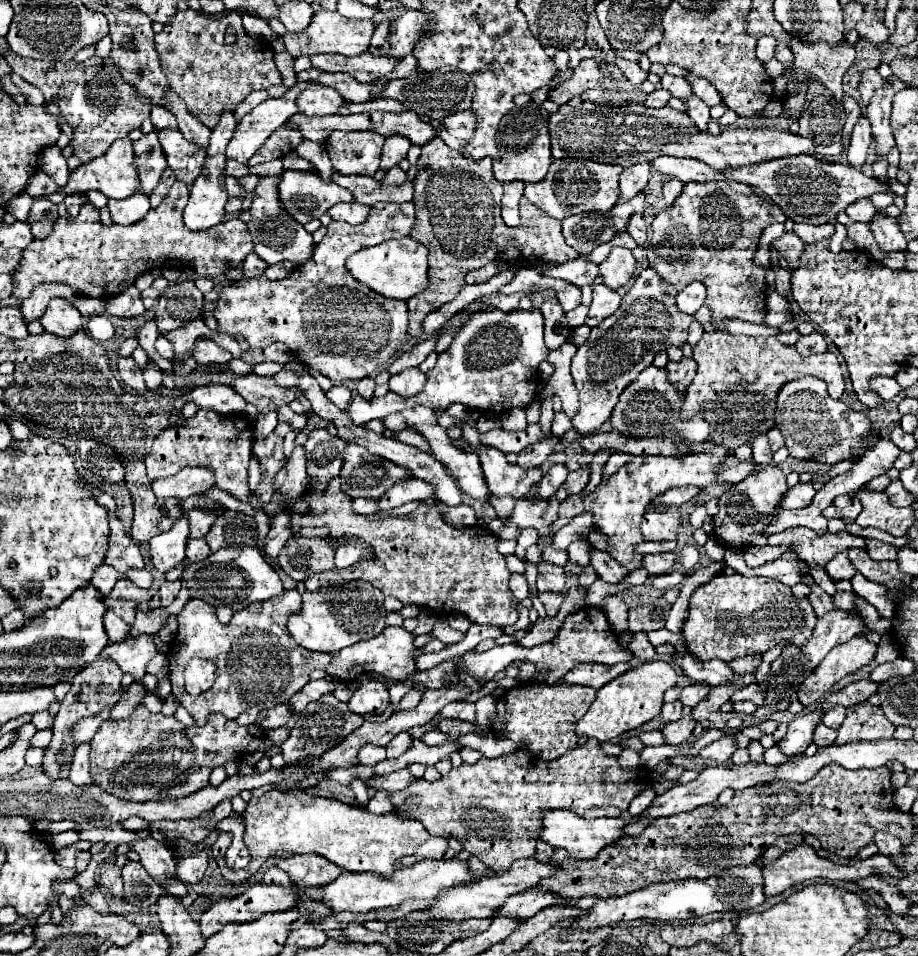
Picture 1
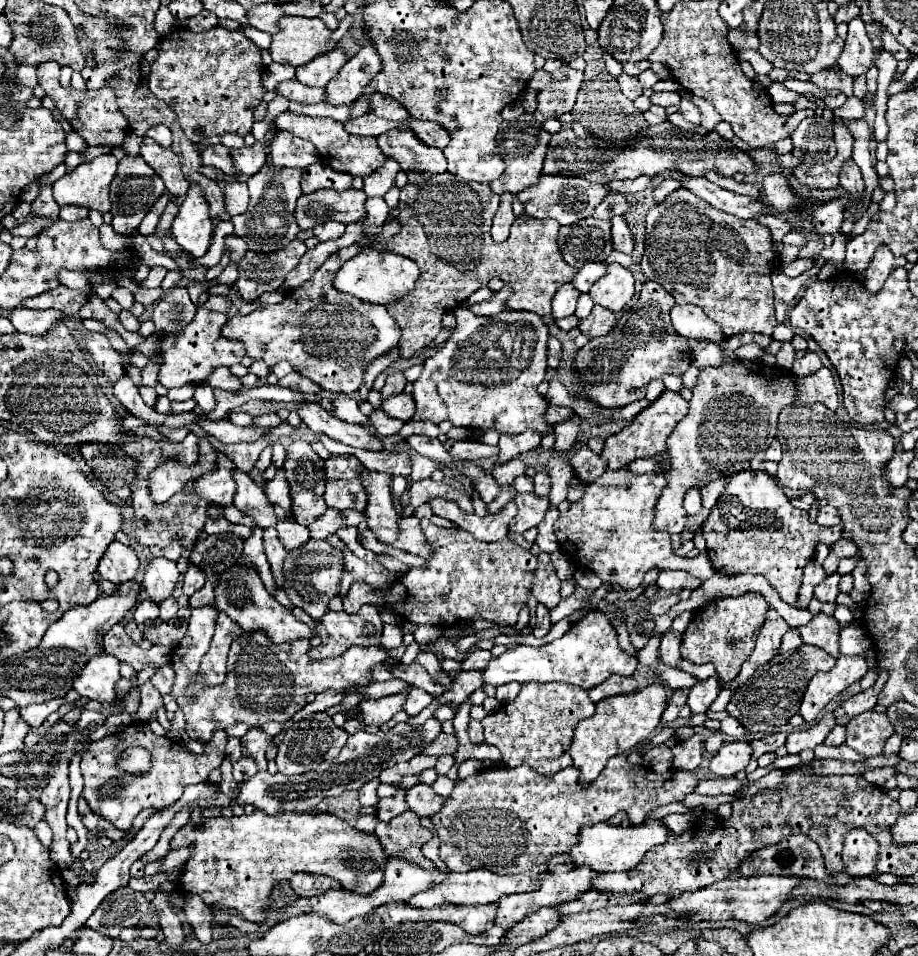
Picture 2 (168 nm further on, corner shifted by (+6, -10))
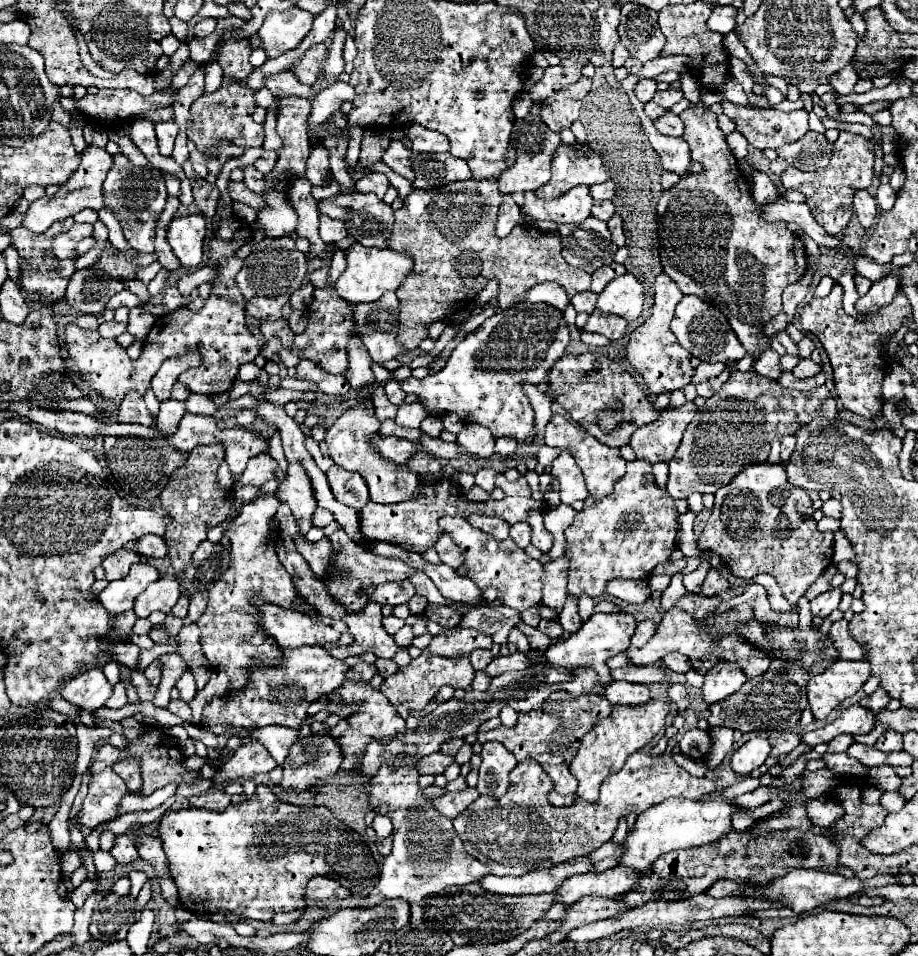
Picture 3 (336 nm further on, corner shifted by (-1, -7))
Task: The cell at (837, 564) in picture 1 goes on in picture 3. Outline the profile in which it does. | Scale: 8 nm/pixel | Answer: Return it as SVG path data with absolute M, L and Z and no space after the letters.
M831 588L825 594L819 594L815 600L811 600L811 614L819 618L827 618L841 600L841 588Z

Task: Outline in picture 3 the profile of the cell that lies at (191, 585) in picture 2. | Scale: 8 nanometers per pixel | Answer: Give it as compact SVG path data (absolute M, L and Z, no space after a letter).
M197 592L193 598L191 598L191 606L189 606L189 620L191 622L197 622L201 618L201 614L205 612L207 608L207 594L205 592Z

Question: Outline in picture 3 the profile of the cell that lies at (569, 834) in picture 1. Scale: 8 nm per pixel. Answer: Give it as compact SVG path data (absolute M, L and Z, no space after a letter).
M707 796L697 802L685 798L669 798L645 810L637 818L635 830L629 832L627 842L623 844L625 852L621 858L621 866L633 866L633 868L641 868L641 872L647 872L661 854L717 842L733 830L731 816L739 808L741 806L737 806L733 798L723 798L723 796Z

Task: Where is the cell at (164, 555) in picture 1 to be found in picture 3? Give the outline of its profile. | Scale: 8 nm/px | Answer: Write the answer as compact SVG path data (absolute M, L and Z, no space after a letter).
M161 576L161 580L149 584L149 588L135 598L133 612L137 614L137 618L147 618L155 610L169 614L179 596L181 592L175 576Z

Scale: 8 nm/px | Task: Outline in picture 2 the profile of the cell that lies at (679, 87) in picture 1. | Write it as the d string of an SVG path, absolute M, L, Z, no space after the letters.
M662 91L662 93L652 93L650 101L660 105L660 107L670 107L670 105L678 105L680 103L680 93L678 91Z

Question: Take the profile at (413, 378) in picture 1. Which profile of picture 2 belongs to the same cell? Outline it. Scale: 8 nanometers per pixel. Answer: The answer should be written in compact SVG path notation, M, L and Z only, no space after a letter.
M398 393L398 395L390 395L388 399L384 399L382 409L390 415L396 417L400 421L410 421L414 415L414 399L408 393Z

